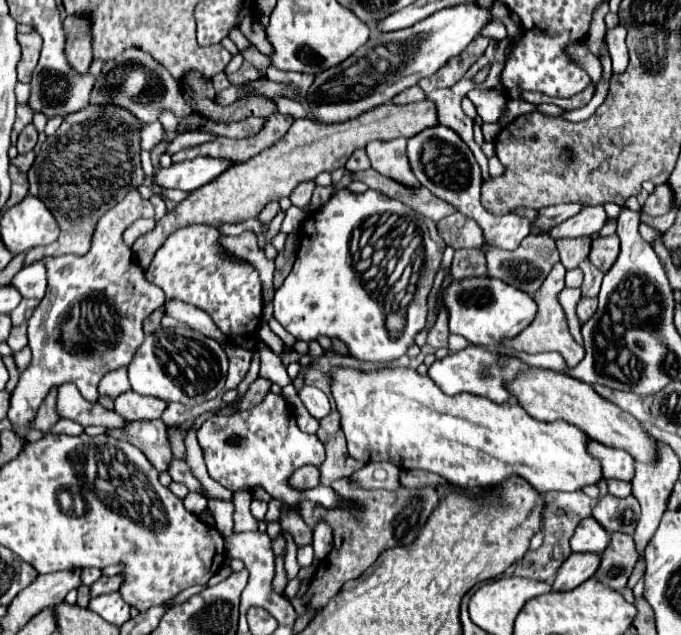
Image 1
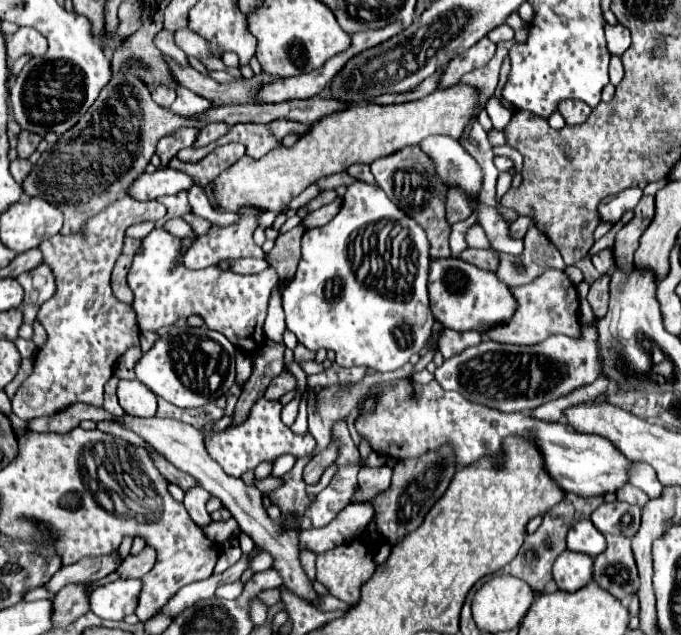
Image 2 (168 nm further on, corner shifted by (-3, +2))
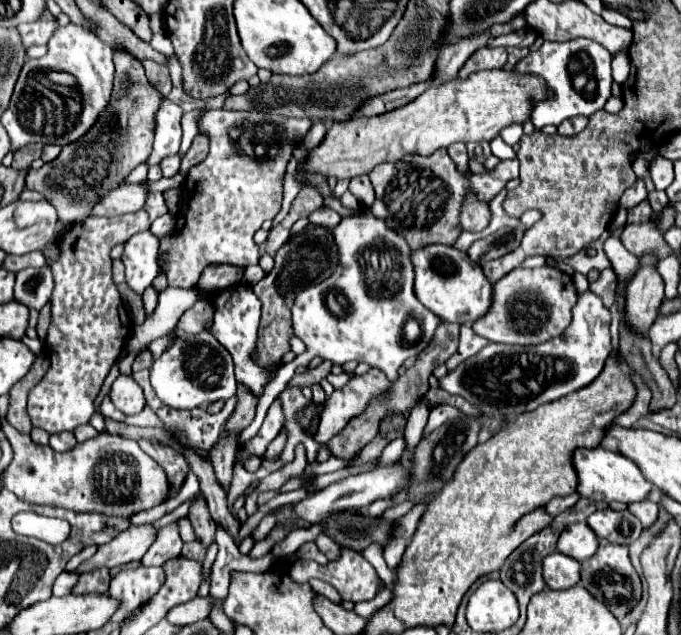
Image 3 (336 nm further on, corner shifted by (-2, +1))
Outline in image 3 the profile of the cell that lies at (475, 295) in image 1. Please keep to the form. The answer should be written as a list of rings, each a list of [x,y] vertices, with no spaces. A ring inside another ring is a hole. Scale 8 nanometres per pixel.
[[[430,244],[424,250],[412,252],[414,262],[414,292],[418,300],[434,312],[444,322],[456,324],[474,324],[492,306],[492,282],[486,278],[482,268],[468,258],[466,252],[456,250],[454,246]]]

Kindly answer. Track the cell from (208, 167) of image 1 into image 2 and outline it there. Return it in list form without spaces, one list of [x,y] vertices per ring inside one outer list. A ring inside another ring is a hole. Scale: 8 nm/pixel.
[[[157,169],[155,173],[143,173],[141,177],[137,177],[133,181],[133,185],[129,187],[129,197],[133,197],[135,201],[153,201],[159,199],[163,195],[175,195],[179,191],[187,191],[193,185],[193,179],[171,169]]]

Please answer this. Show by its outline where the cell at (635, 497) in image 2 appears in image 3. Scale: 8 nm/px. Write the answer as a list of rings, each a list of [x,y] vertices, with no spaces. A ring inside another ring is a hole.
[[[648,498],[644,502],[632,502],[632,504],[628,504],[628,510],[642,522],[644,528],[648,528],[656,520],[656,516],[658,516],[658,504],[654,504]]]

